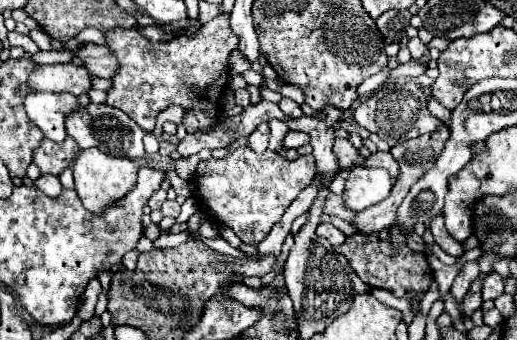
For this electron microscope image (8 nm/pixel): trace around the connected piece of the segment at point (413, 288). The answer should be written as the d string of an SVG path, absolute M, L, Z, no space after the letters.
M352 234L346 238L346 242L342 246L338 246L338 252L344 254L350 262L350 266L354 268L354 272L372 288L384 288L390 290L394 296L402 298L406 294L406 290L412 292L412 304L414 304L414 296L420 290L428 290L430 282L432 282L432 268L426 260L424 252L414 252L408 246L402 250L396 250L390 246L388 240L382 238L382 234Z

